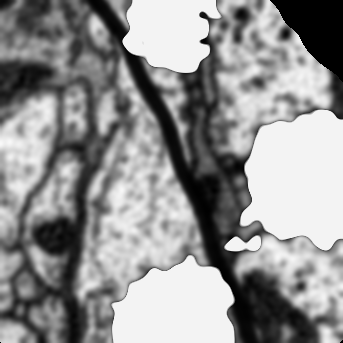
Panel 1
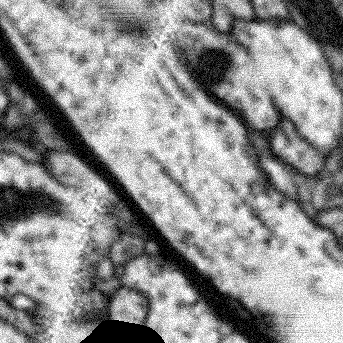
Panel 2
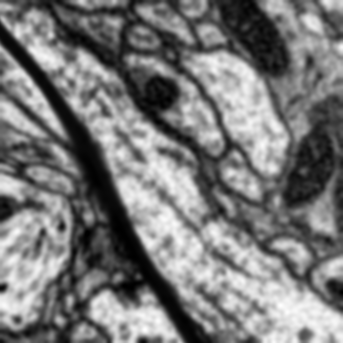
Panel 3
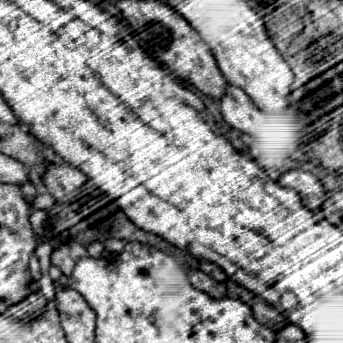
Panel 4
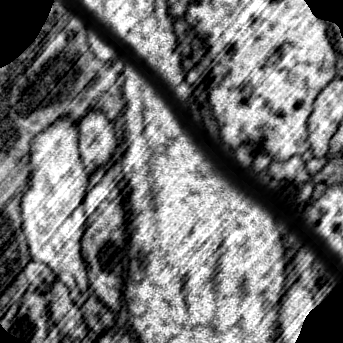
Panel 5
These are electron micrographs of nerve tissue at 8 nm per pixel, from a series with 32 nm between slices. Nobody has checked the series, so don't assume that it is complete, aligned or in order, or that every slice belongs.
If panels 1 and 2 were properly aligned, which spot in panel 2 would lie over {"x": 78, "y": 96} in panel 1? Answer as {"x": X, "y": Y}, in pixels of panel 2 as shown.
{"x": 311, "y": 168}

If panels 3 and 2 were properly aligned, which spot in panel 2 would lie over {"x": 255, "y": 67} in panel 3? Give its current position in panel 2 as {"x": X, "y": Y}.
{"x": 307, "y": 34}

